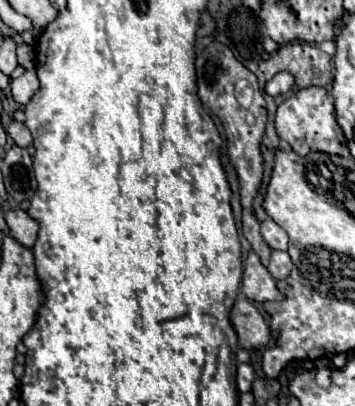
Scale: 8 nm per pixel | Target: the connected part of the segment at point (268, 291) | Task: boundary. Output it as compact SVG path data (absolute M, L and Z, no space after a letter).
M249 252L243 268L243 284L241 292L253 300L253 302L265 302L265 300L281 300L281 292L275 288L275 280L271 274L261 266L259 256L255 252Z

